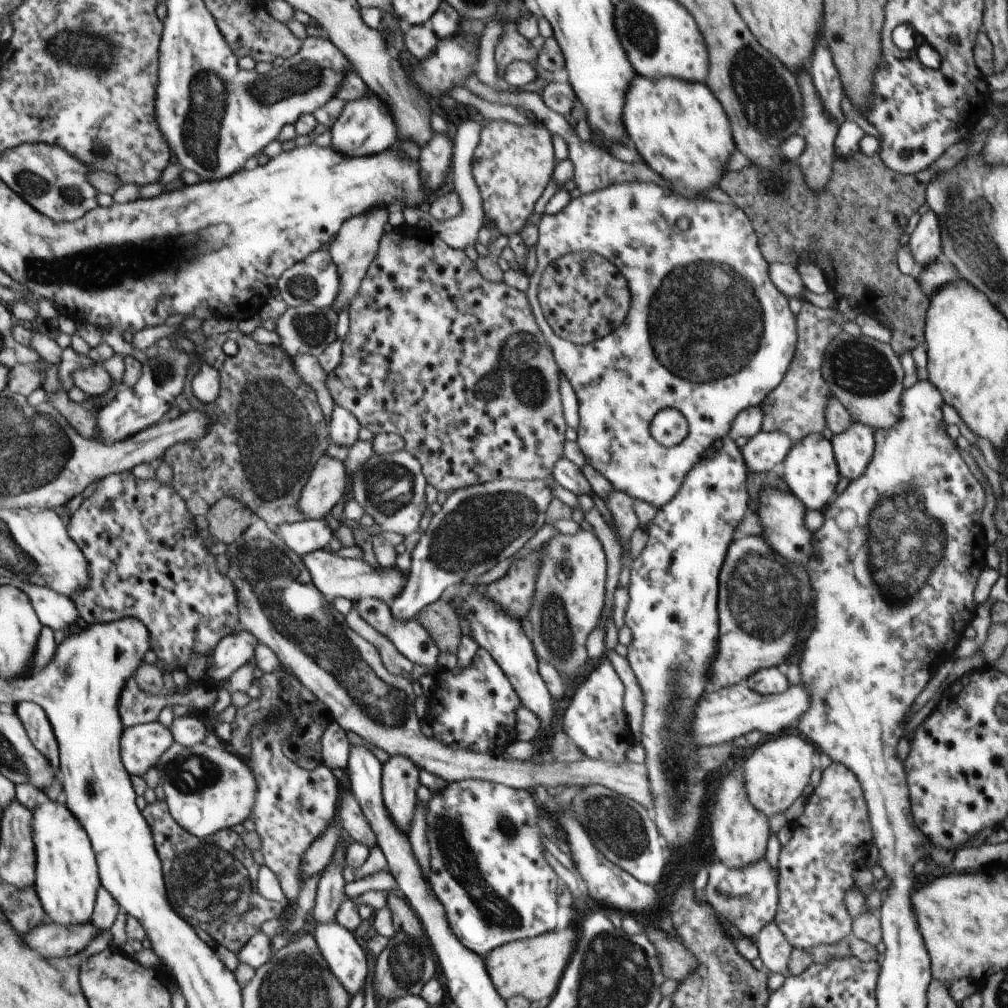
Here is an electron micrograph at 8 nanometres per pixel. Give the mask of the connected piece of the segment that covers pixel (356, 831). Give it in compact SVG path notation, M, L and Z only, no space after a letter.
M351 792L342 796L342 806L338 806L338 818L348 837L358 844L368 846L368 850L376 847L378 842L374 831Z

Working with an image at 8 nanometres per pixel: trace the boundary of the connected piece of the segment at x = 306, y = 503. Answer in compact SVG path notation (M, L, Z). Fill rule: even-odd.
M324 455L303 486L298 508L308 520L320 520L330 515L346 491L346 467L340 460Z

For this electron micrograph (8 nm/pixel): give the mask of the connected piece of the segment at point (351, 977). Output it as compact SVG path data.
M336 921L328 924L317 922L313 936L330 970L349 996L362 992L368 975L372 974L363 943Z

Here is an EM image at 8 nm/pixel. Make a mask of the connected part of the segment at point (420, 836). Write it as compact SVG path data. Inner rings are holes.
M419 801L416 804L412 826L408 830L408 840L412 844L412 852L420 864L422 874L428 878L430 873L430 844L429 838L426 836L426 826L428 826L426 824L426 810L428 810L426 802Z

